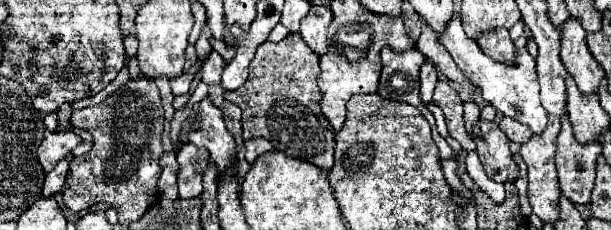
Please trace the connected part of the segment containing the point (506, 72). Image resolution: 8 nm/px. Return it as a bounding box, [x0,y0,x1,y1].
[436,18,548,134]

